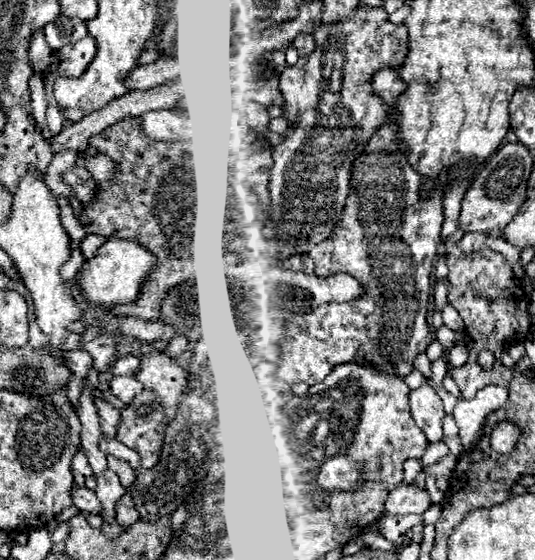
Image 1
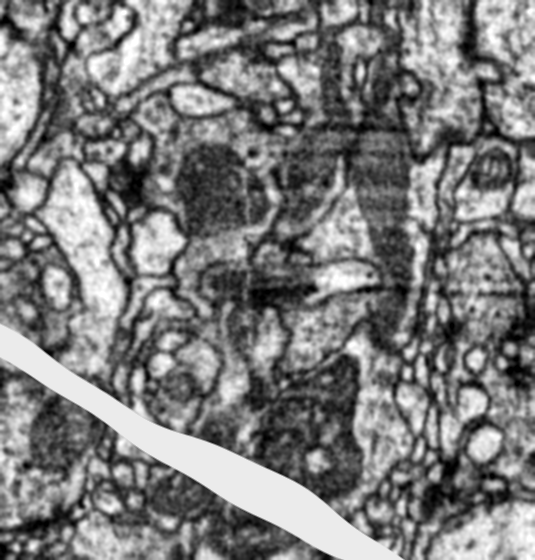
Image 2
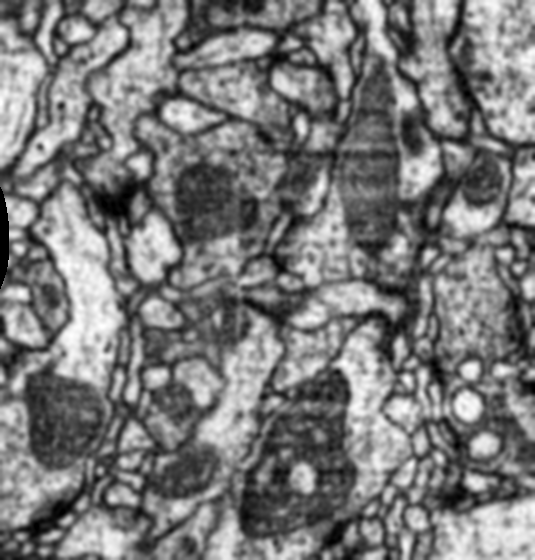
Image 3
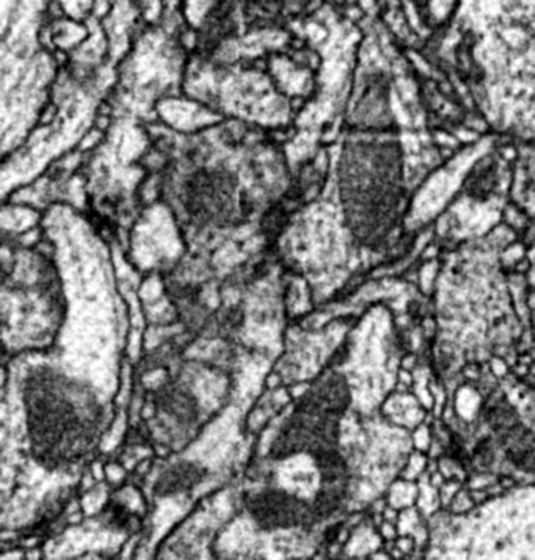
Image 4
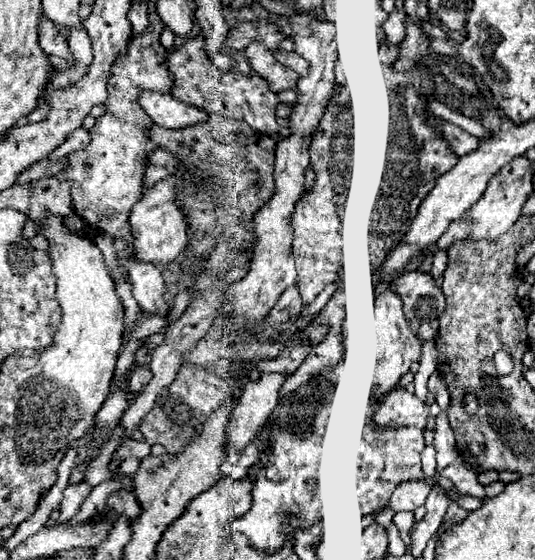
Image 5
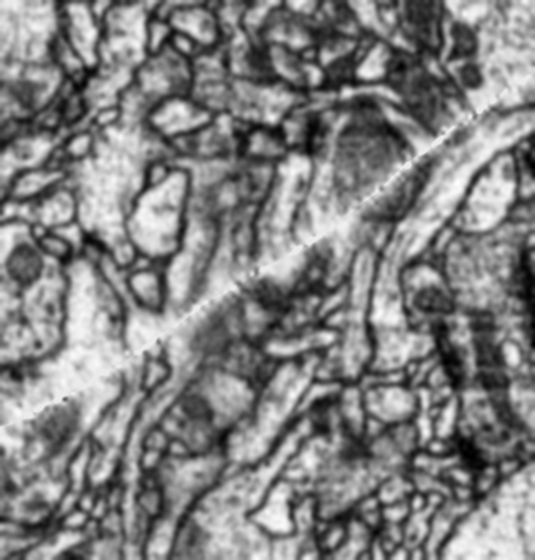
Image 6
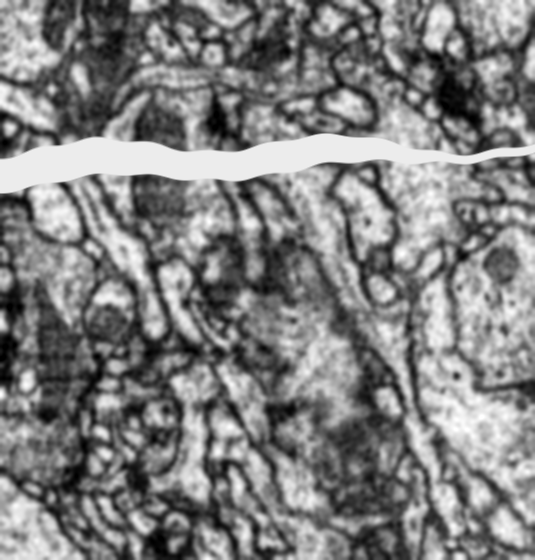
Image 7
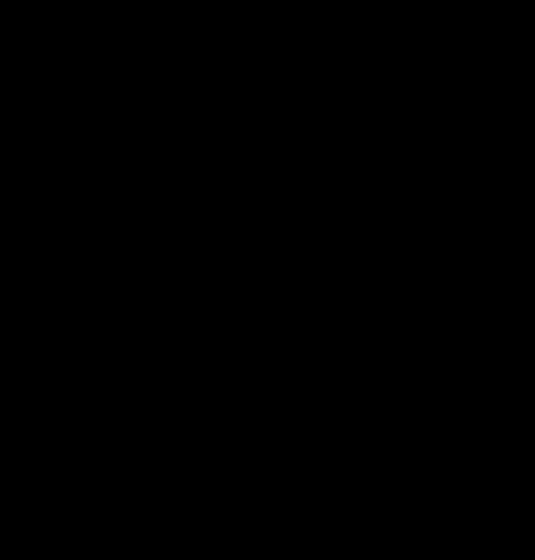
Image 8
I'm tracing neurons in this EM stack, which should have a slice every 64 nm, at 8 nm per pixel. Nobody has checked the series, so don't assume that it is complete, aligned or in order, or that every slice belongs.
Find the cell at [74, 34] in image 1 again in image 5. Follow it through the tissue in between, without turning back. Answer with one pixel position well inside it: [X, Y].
[53, 38]

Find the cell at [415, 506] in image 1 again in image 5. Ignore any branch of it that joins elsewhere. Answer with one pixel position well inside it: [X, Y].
[374, 542]

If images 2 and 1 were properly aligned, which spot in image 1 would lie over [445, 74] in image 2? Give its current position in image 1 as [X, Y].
[471, 68]

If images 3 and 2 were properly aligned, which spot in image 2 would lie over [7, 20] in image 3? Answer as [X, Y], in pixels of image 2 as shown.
[15, 6]

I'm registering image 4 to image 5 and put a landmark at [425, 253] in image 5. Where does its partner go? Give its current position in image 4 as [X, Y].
[414, 253]

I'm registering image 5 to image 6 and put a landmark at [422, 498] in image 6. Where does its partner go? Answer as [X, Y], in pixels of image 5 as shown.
[426, 503]

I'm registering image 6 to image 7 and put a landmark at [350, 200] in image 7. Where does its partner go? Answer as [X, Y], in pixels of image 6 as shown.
[177, 189]

